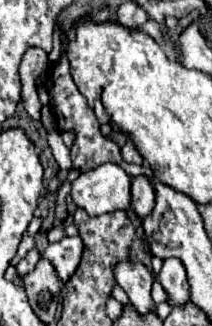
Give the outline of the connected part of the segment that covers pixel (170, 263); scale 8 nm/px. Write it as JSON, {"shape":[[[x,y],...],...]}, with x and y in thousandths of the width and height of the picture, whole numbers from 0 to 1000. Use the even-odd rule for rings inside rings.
{"shape":[[[783,791],[764,828],[745,834],[745,859],[774,877],[774,890],[802,908],[811,939],[877,933],[896,920],[896,877],[887,877],[887,847],[858,798],[840,791]]]}

